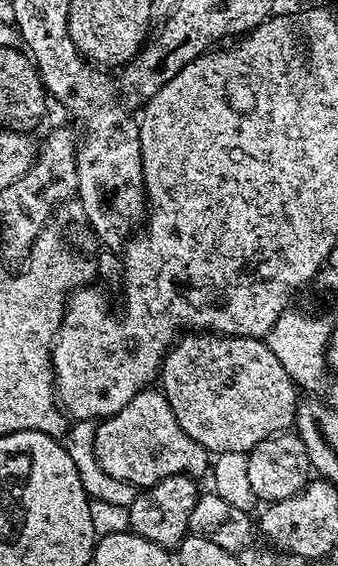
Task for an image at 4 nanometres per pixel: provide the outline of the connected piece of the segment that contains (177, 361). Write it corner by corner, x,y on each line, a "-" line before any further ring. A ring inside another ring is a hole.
212,331
186,332
174,341
172,347
169,348
168,353
166,353
164,361
161,363
159,388
161,392
165,394
167,403
175,415
175,419
179,423
179,427
183,427
183,431
187,431
187,435
191,435
197,443
205,449
208,449
210,454
213,455
225,452
241,452
248,454
256,447
256,445
263,443
263,439
274,437
277,433
284,433
292,430
297,419
299,390
297,386
293,384
291,375
287,375
287,371
283,371
283,363
279,363
279,359
275,359
275,355
271,355
269,346
259,337
227,337

